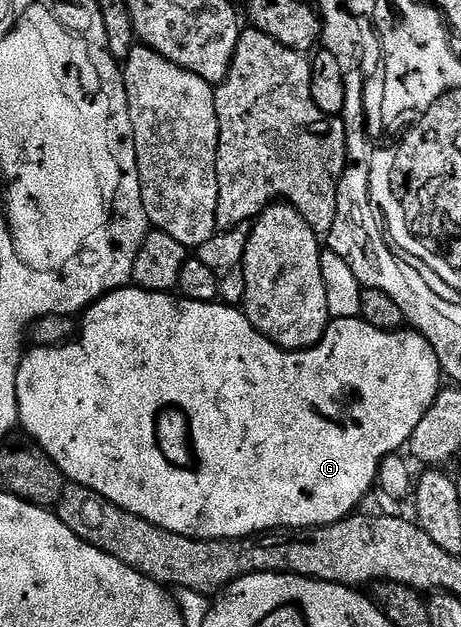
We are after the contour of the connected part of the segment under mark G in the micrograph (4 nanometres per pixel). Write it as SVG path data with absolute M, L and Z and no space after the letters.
M136 286L119 288L82 313L78 333L70 342L53 348L32 347L19 361L19 424L27 431L24 433L49 454L70 483L101 494L101 498L121 506L121 510L129 510L129 514L137 514L137 518L145 518L145 522L153 522L153 526L161 526L161 530L194 540L232 540L272 530L320 528L322 524L332 524L352 515L371 488L373 492L381 462L408 447L417 422L421 422L425 410L433 406L441 390L439 359L421 333L414 330L386 332L363 319L332 320L318 344L301 352L288 352L262 336L238 307L228 303L193 302L175 294L150 292Z

